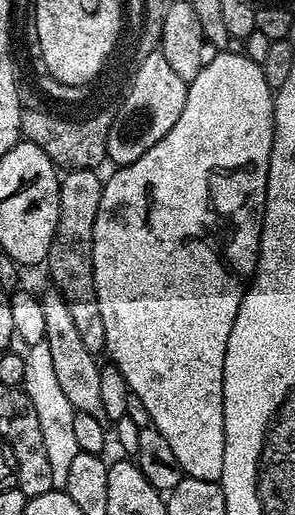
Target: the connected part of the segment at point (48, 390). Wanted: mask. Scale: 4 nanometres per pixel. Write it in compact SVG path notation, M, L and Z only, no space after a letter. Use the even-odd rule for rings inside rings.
M46 342L26 347L24 356L26 359L21 388L28 393L32 405L36 405L36 417L40 421L40 430L44 432L44 450L48 452L48 465L52 465L52 485L55 489L62 489L68 481L68 465L72 465L72 460L79 451L74 434L74 406L72 401L68 401L68 396L60 390L52 366L52 352Z

